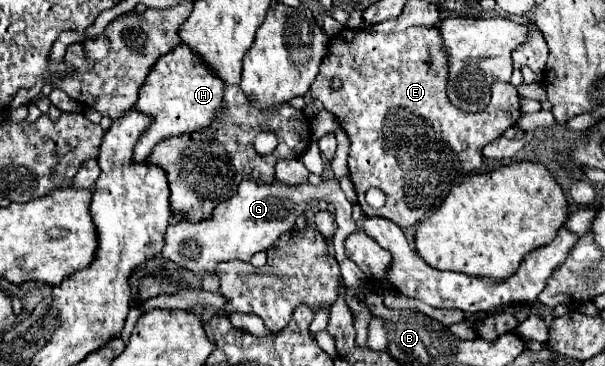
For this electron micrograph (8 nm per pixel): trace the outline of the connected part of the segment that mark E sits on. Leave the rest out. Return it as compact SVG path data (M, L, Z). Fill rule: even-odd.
M414 26L414 28L408 28L406 32L388 32L388 34L382 34L382 32L370 32L370 30L364 30L364 28L344 28L340 32L336 32L332 38L330 38L330 44L328 44L328 54L324 58L324 64L320 64L320 72L316 76L316 80L312 82L312 88L310 88L310 96L314 100L320 100L324 104L324 108L328 112L332 112L336 118L338 118L338 124L346 130L352 146L350 146L350 156L348 156L348 168L350 168L350 180L354 184L354 190L358 194L358 204L362 206L362 212L366 216L382 216L382 218L388 218L392 220L394 224L398 224L400 228L412 228L414 224L418 224L420 220L424 220L426 216L430 216L440 204L442 200L448 196L450 188L446 188L450 182L454 182L458 176L470 176L474 172L478 172L478 168L482 166L484 158L482 158L482 148L500 138L510 126L514 126L520 118L520 100L518 100L518 92L516 88L510 84L510 82L494 82L491 86L491 99L490 104L480 112L480 114L468 114L468 112L462 112L460 108L456 108L450 100L448 100L447 84L448 84L448 56L442 48L442 42L440 42L440 32L438 28L432 26ZM334 76L340 76L342 78L342 88L340 90L332 90L330 88L330 82ZM368 188L380 188L384 194L386 194L386 204L384 208L380 210L374 210L366 204L364 200L364 194Z

